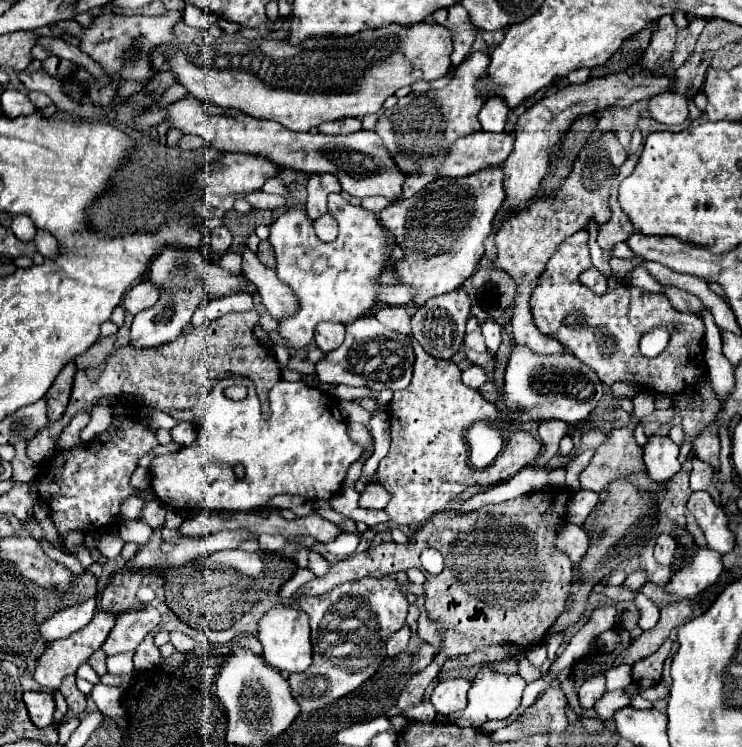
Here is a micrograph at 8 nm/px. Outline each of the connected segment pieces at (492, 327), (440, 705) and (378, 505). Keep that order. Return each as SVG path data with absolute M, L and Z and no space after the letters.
M487 320L483 326L481 326L481 332L485 336L485 346L489 350L489 354L493 356L501 344L501 326L493 320Z
M451 678L451 680L439 682L431 694L431 702L437 714L447 716L451 712L463 710L467 706L469 688L471 688L471 680L465 680L465 678Z
M371 484L367 486L363 492L361 492L361 498L359 498L359 506L361 508L375 508L375 510L381 510L385 508L389 502L389 494L387 490L381 486L381 484Z

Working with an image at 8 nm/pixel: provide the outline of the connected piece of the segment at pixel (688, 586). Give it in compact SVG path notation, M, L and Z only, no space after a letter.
M699 548L693 556L693 562L671 576L665 586L665 592L669 592L673 600L697 596L709 586L713 586L723 570L725 566L719 552L711 548Z

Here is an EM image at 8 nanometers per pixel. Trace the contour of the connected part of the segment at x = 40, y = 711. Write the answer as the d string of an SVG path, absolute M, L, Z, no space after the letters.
M25 692L25 706L29 710L29 718L37 728L45 728L53 724L55 700L51 692Z

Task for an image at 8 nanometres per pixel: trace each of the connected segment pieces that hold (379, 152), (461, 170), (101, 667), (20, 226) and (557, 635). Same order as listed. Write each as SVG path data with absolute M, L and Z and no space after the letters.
M195 96L177 100L165 110L149 108L149 112L137 118L137 126L139 128L157 126L167 118L171 126L183 130L183 134L199 134L211 150L217 150L221 154L239 152L239 154L265 156L283 168L293 168L293 170L307 172L307 174L313 174L313 172L335 174L343 190L355 198L385 196L389 200L395 200L403 194L403 184L407 180L407 174L395 164L389 150L381 146L383 140L375 132L359 130L347 136L327 136L321 132L313 136L311 132L291 132L283 128L279 122L259 120L239 110L231 110L231 112L227 110L227 116L225 116L221 114L221 108L213 108L211 114L207 114Z
M475 132L457 138L447 154L447 162L439 168L439 176L469 176L487 166L499 166L513 150L509 132Z
M97 650L97 652L89 658L89 664L91 664L91 668L93 668L99 676L103 676L103 674L107 672L107 666L105 666L105 652L103 652L103 650Z
M25 215L15 217L11 222L10 228L15 236L23 242L33 240L37 231L32 220Z
M559 630L559 632L553 632L553 636L547 641L547 654L549 660L555 660L557 657L557 649L563 642L563 632L565 630Z

